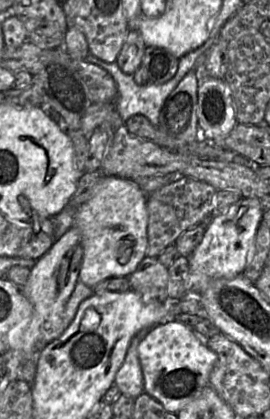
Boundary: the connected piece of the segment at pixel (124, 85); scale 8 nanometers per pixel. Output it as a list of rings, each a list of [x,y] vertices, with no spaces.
[[[213,26],[208,40],[203,45],[201,45],[195,50],[188,52],[187,54],[185,54],[179,59],[179,65],[176,74],[169,81],[162,84],[156,84],[149,81],[144,85],[140,85],[136,83],[132,75],[122,71],[122,69],[119,67],[117,62],[107,63],[105,61],[98,59],[97,57],[95,57],[90,53],[87,55],[86,57],[87,59],[85,59],[85,61],[99,65],[101,68],[106,70],[113,77],[118,90],[118,94],[115,100],[115,108],[123,122],[125,122],[128,118],[130,118],[134,114],[141,114],[156,126],[161,108],[167,97],[178,85],[181,79],[190,70],[193,70],[195,68],[196,60],[198,59],[198,57],[201,56],[202,54],[205,54],[218,39],[218,38],[210,38],[212,36],[214,29],[215,26]]]

